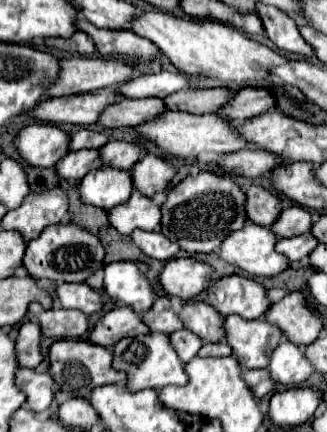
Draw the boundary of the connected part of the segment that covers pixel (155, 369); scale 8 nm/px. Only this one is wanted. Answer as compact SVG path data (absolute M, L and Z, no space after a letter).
M152 332L134 338L124 338L114 346L114 368L124 370L128 374L128 390L144 390L144 388L164 388L168 384L184 386L188 382L188 374L184 372L184 362L176 356L172 342L168 342L170 334Z

